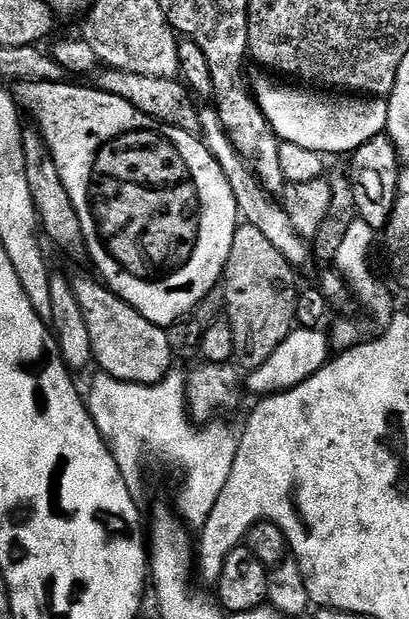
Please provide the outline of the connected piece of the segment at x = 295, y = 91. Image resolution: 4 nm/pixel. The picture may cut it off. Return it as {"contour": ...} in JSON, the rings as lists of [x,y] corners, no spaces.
{"contour":[[[269,75],[266,76],[253,77],[253,96],[279,141],[295,143],[296,146],[321,154],[353,154],[357,148],[364,146],[364,142],[369,141],[366,136],[372,139],[385,133],[388,122],[388,106],[385,99],[363,98],[358,94],[317,96],[314,93],[317,91],[307,90],[302,86],[289,88],[286,84],[277,84],[276,81],[269,80],[274,79]]]}

